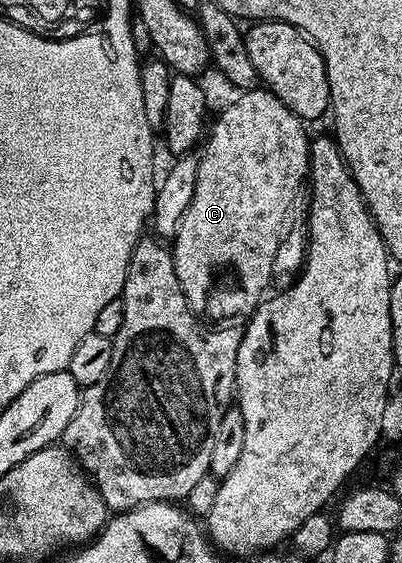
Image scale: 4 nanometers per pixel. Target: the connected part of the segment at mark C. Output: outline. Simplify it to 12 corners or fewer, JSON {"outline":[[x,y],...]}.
{"outline":[[267,88],[211,122],[171,246],[193,313],[247,318],[308,175]]}

